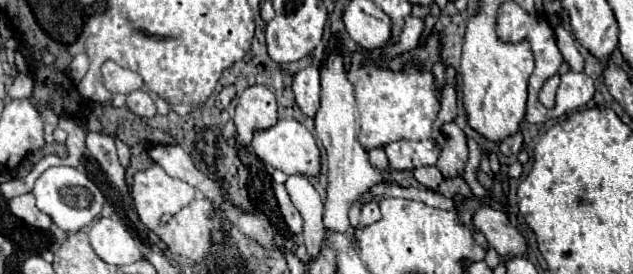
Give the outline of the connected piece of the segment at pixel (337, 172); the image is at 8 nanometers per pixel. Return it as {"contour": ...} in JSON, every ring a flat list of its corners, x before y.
{"contour":[[330,51,326,61,320,67,320,107,314,115,314,129,320,137,326,153,328,153,328,201,324,205,324,227,326,231,346,233,350,229,348,223,348,209,356,197,370,189,370,185,384,183,382,173,378,173,368,163,368,153,358,143,360,133,360,117,354,99,354,87,346,77,344,57,338,51]]}

